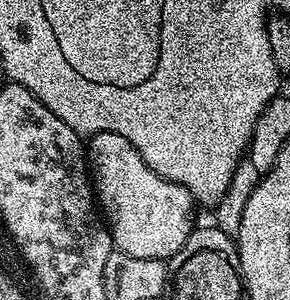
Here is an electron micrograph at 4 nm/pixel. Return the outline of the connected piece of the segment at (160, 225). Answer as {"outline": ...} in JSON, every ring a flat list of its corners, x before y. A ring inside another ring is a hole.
{"outline":[[109,132,94,134,86,144,86,159,94,195,102,209,108,230,112,234,113,245,119,251,134,254,134,258,154,258,167,262,174,254,178,254,178,250,182,250,186,238,194,227,192,221,194,201,181,184,170,182,154,170,150,170,142,154,138,154,138,150,134,150,134,146,130,146,130,142,122,138,122,134]]}

